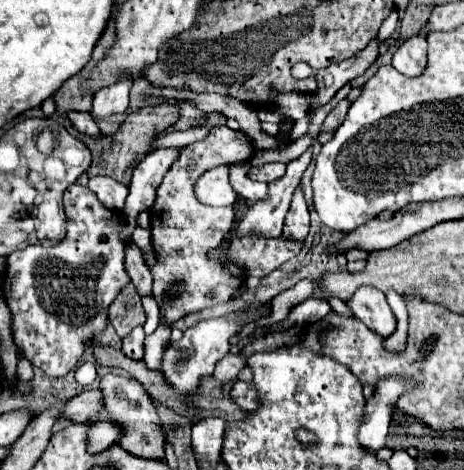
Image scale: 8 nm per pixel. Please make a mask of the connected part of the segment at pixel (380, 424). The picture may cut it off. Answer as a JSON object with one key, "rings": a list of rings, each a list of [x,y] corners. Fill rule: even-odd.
{"rings":[[[386,378],[378,384],[378,390],[366,402],[366,408],[364,408],[360,434],[358,434],[358,440],[362,442],[362,446],[374,452],[384,448],[394,402],[408,386],[414,386],[414,382],[406,382],[400,378]]]}

